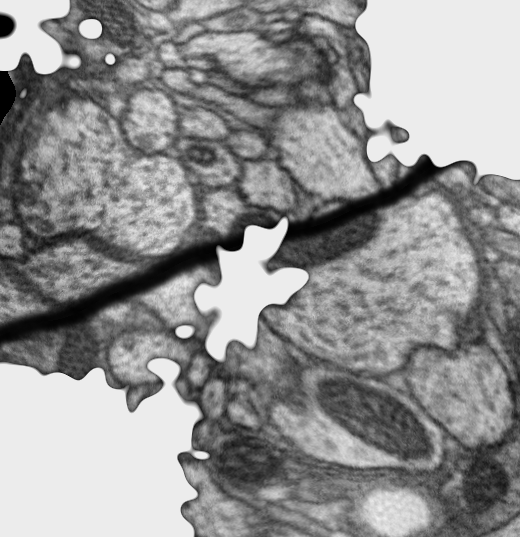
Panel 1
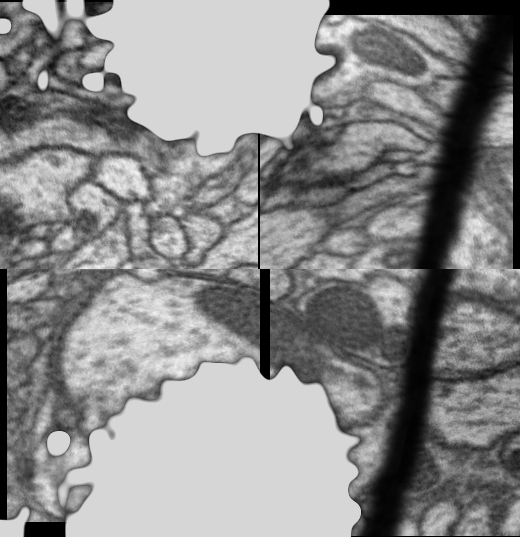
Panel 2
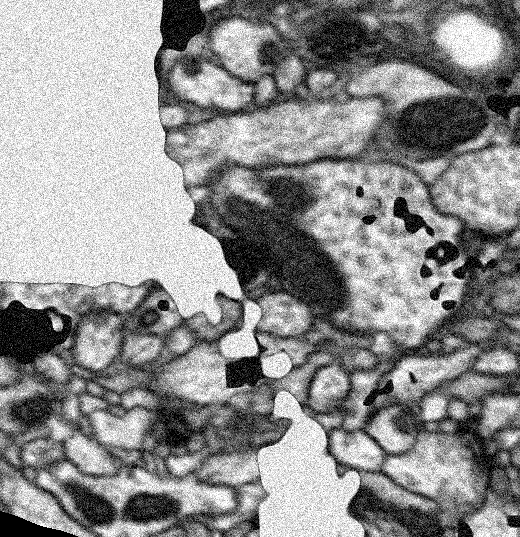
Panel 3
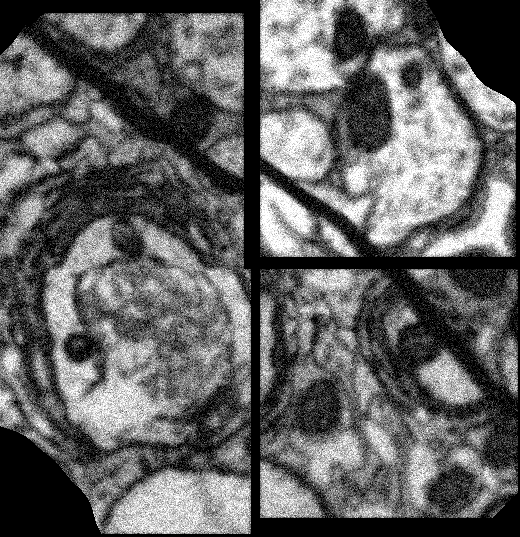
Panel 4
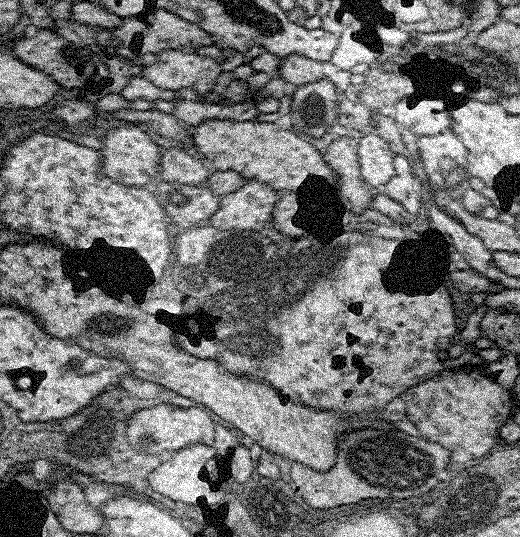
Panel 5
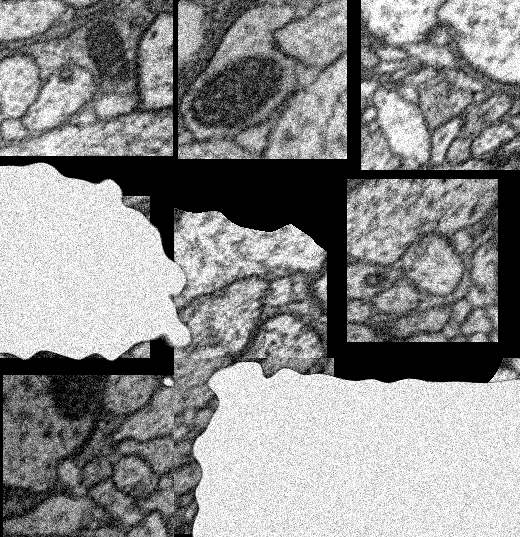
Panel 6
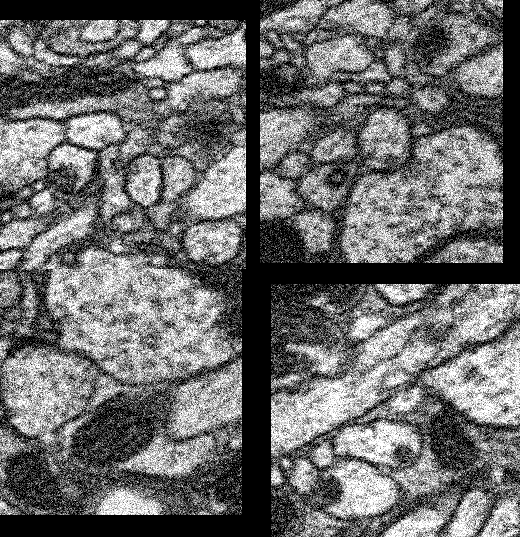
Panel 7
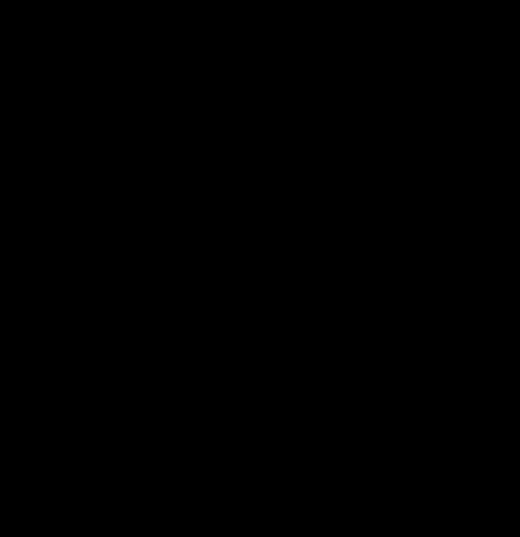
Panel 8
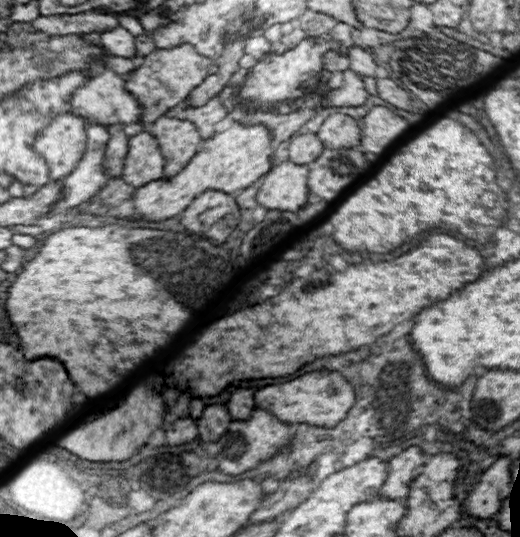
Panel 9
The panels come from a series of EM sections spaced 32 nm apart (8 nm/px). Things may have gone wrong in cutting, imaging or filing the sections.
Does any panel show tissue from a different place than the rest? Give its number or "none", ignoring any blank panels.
4

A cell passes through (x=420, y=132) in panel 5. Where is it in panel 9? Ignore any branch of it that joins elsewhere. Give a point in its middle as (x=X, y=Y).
(x=106, y=100)

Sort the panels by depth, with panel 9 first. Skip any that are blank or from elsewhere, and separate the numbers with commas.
9, 1, 2, 6, 3, 7, 5

